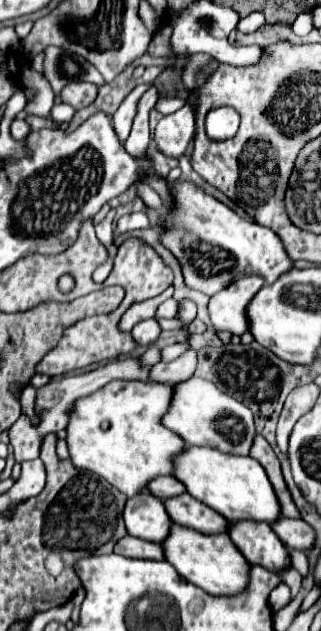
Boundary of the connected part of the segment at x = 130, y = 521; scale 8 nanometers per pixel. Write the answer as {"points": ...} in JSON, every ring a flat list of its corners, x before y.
{"points":[[147,490,125,502,123,520,131,536,149,542,163,542,171,526,171,518,167,516,163,502,151,496]]}

